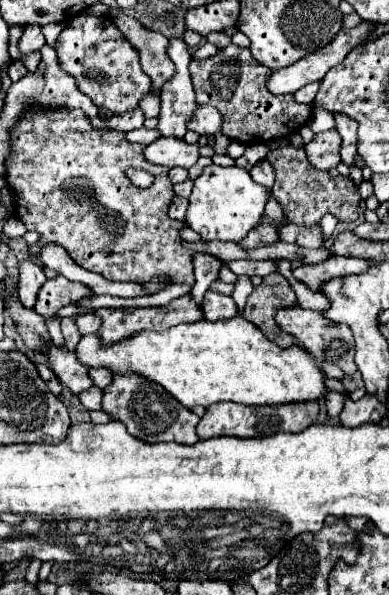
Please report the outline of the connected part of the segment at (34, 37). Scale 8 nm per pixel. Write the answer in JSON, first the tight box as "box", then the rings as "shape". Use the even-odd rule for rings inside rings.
{"box":[19,25,45,53],"shape":[[[27,25],[25,31],[23,31],[23,37],[19,39],[19,49],[21,53],[33,53],[33,51],[39,51],[41,47],[45,45],[45,37],[41,33],[41,27],[39,25]]]}

